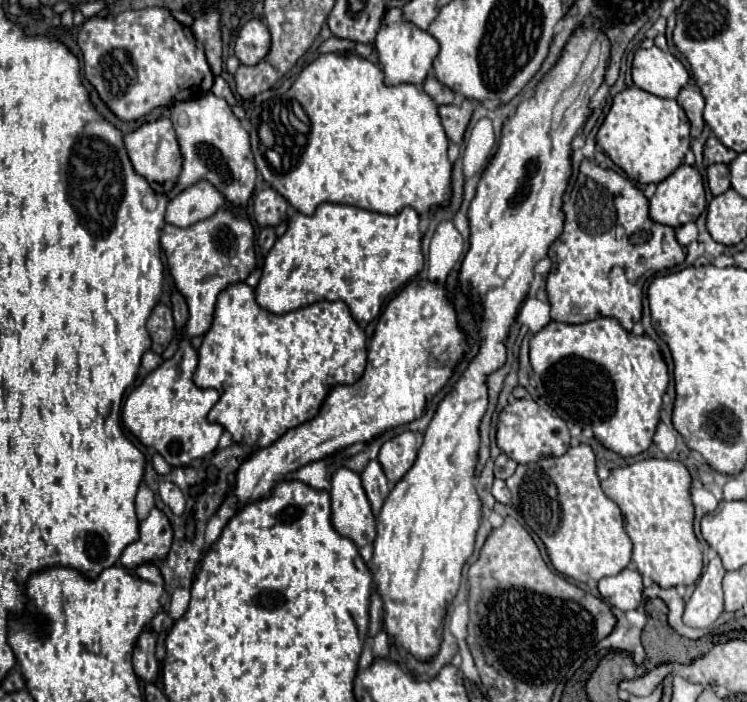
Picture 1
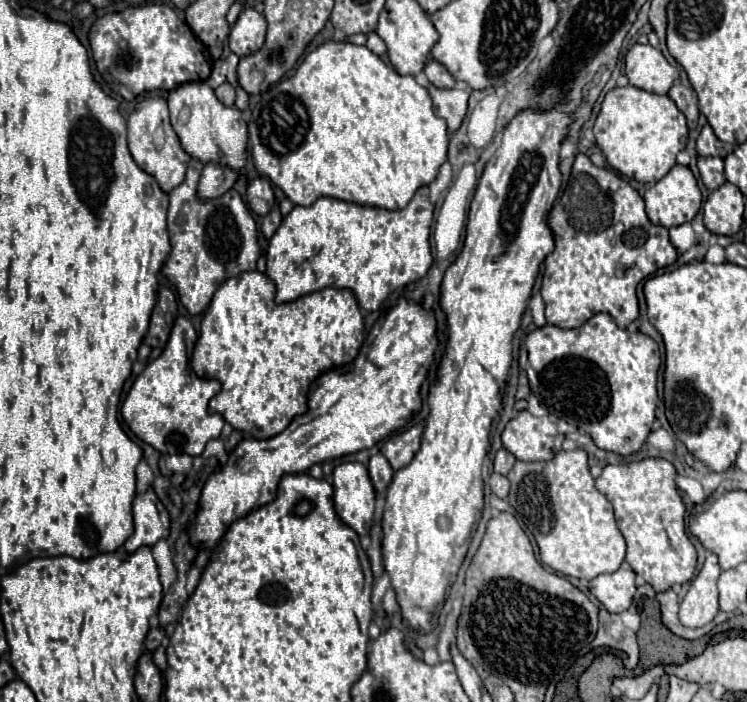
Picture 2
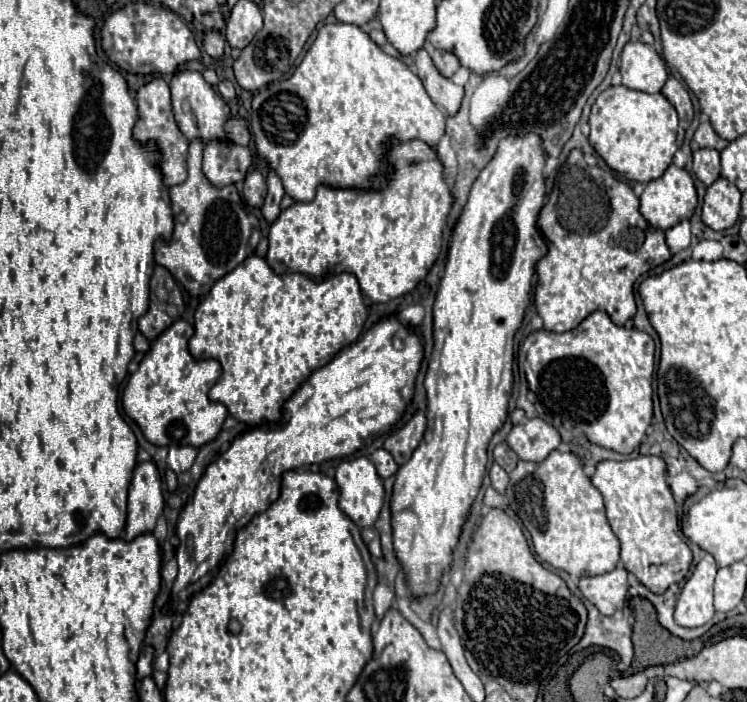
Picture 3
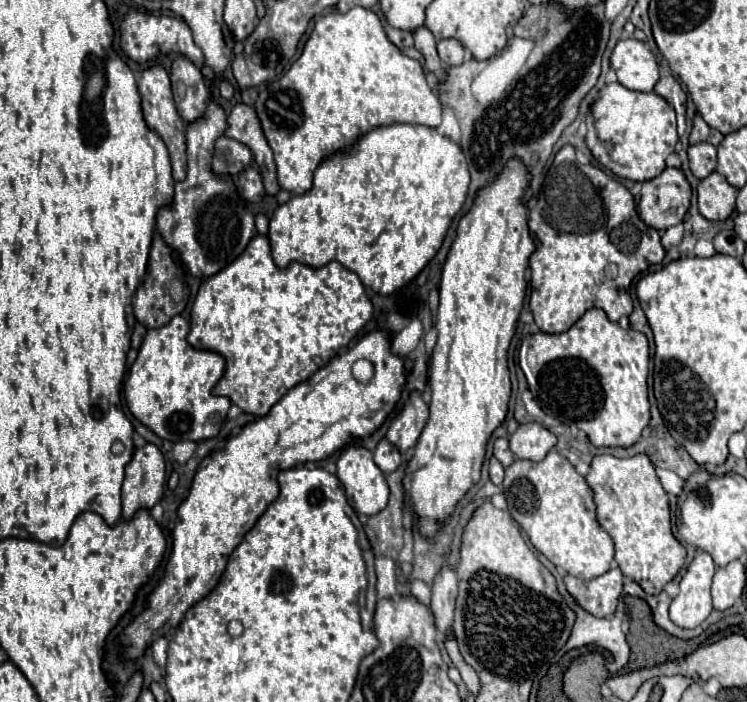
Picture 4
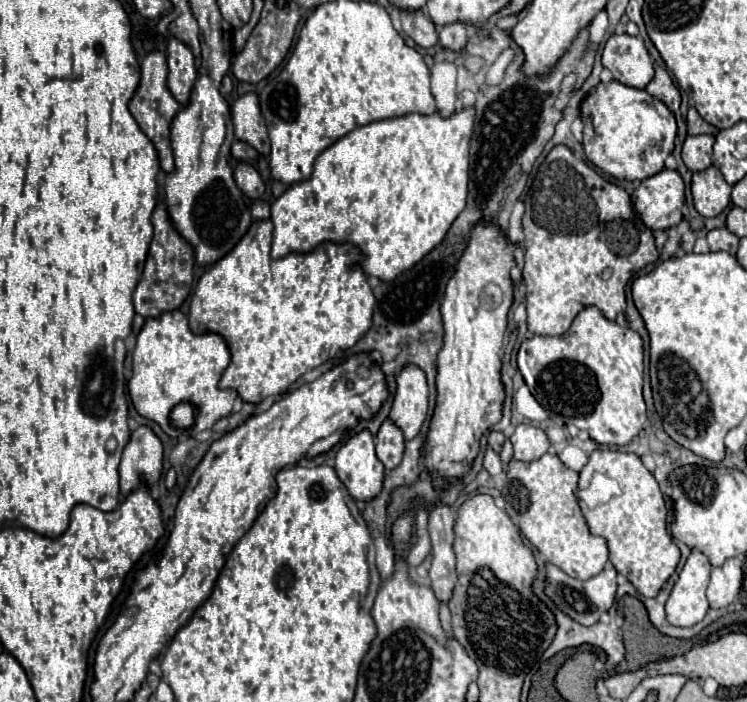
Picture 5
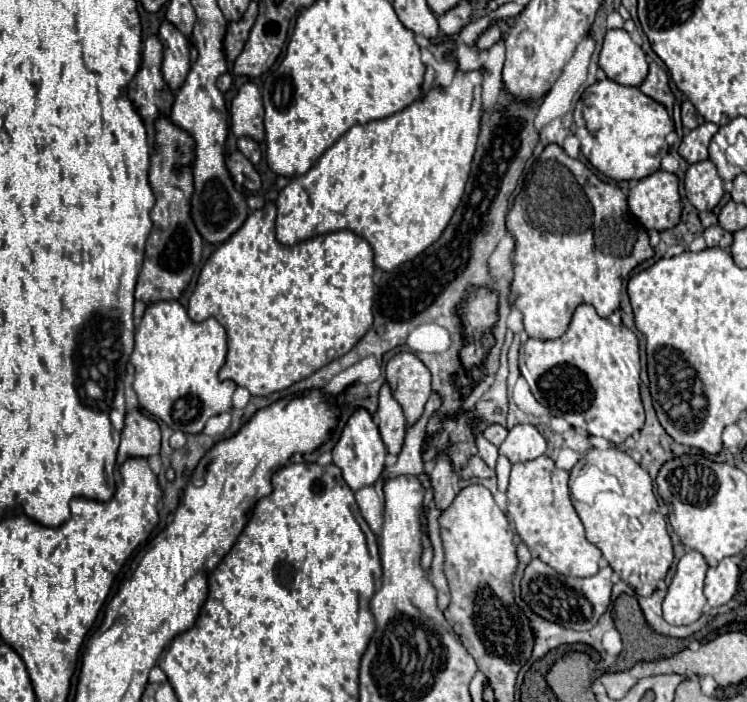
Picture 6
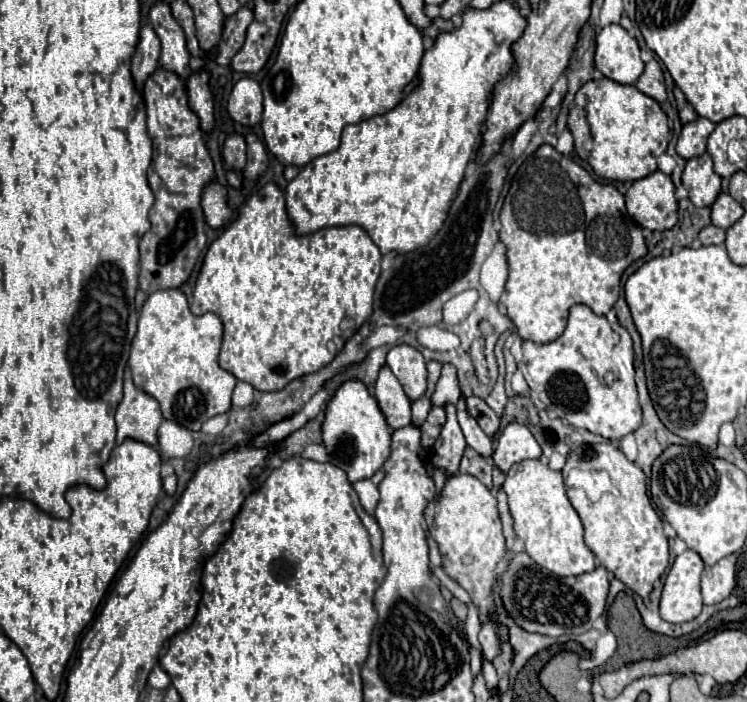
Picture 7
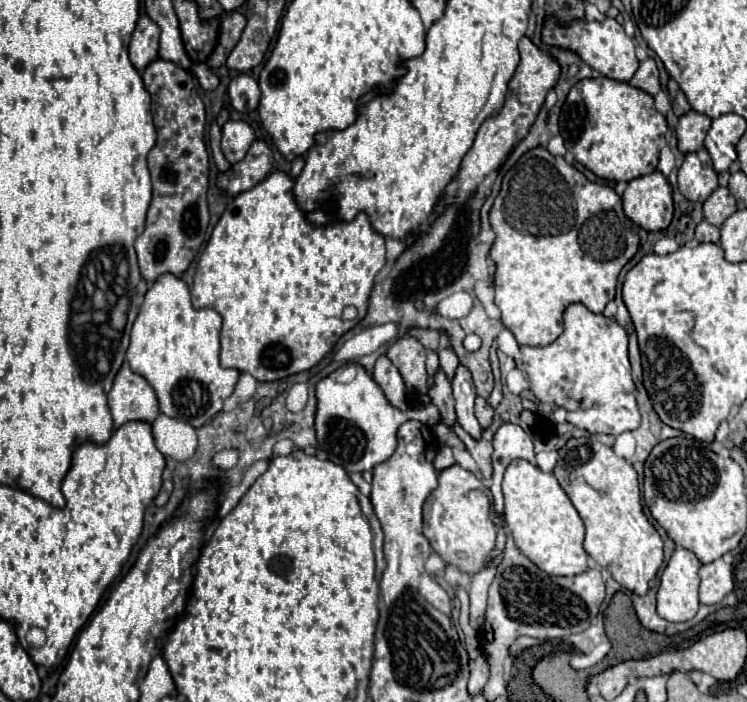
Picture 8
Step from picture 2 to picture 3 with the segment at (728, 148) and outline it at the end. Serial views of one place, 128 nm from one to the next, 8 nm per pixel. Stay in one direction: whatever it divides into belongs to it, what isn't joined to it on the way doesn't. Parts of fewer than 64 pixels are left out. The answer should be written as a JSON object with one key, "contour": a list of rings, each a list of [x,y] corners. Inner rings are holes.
{"contour":[[[702,118],[700,120],[700,126],[698,126],[698,130],[696,130],[696,134],[694,134],[694,138],[692,138],[692,150],[702,150],[702,148],[714,148],[714,150],[724,150],[726,146],[728,146],[728,142],[726,140],[722,140],[716,132],[714,132],[714,128],[710,126],[710,122],[706,120],[706,118]]]}

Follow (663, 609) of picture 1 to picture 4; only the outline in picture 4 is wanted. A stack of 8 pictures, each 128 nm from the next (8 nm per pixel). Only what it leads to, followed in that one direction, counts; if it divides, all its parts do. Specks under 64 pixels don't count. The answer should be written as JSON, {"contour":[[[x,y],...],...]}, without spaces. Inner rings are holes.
{"contour":[[[626,596],[624,598],[628,612],[630,612],[630,632],[628,632],[628,644],[630,644],[630,662],[628,668],[630,670],[640,670],[640,668],[652,668],[656,664],[662,664],[666,660],[678,660],[684,658],[688,654],[694,652],[694,648],[698,646],[698,640],[680,640],[676,636],[670,636],[668,632],[664,632],[660,626],[656,626],[650,606],[642,600],[642,598],[634,598],[634,596]]]}

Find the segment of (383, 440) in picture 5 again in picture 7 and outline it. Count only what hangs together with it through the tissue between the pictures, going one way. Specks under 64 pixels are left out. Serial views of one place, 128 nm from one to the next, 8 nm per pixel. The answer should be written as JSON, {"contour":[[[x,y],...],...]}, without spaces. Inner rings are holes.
{"contour":[[[384,366],[378,374],[378,380],[374,384],[374,398],[380,406],[380,410],[386,416],[386,422],[392,430],[404,428],[410,422],[410,400],[406,398],[400,382],[390,372],[388,366]]]}

